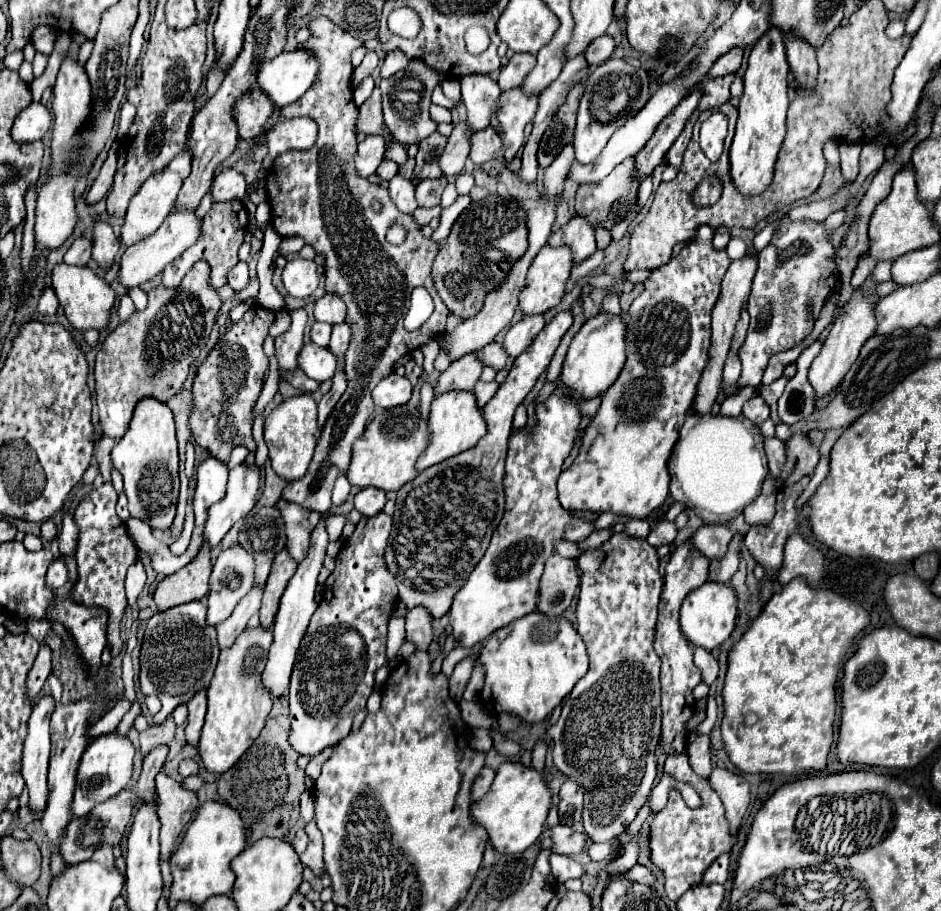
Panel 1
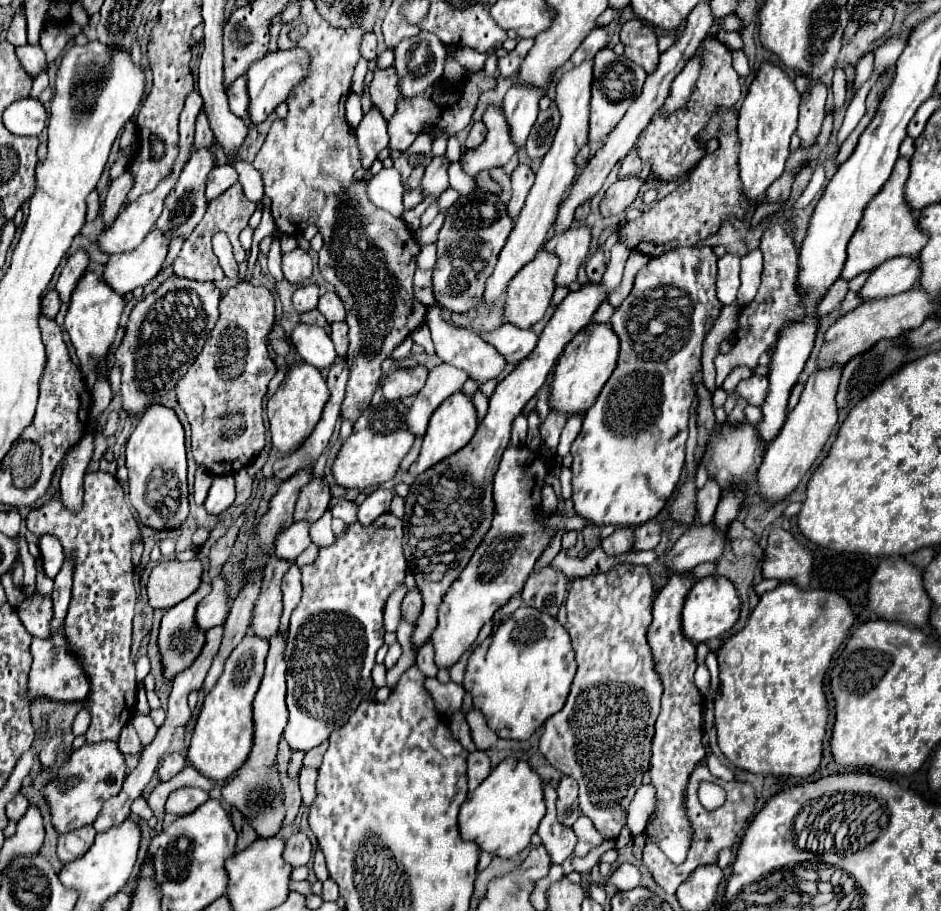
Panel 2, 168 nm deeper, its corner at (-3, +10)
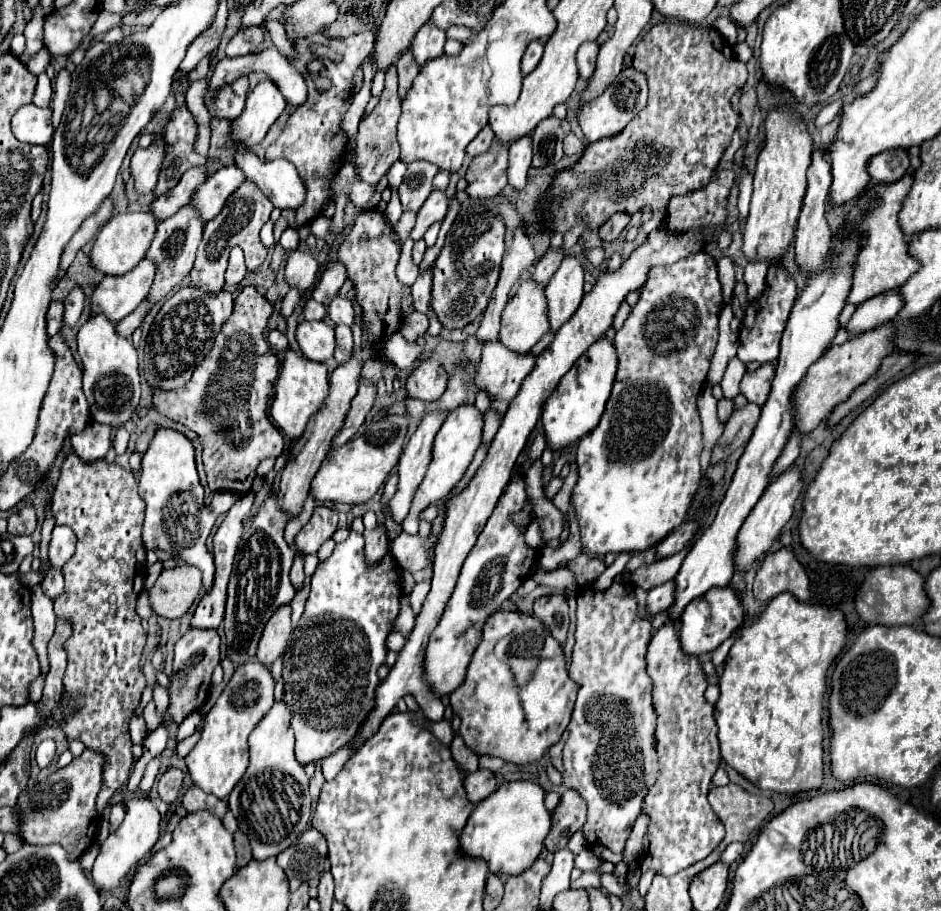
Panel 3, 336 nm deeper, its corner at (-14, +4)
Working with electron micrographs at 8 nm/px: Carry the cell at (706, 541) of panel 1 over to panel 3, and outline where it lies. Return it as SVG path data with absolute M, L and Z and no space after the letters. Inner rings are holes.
M671 581L651 589L647 593L647 617L655 617L657 613L665 611L673 601L673 591L675 591L675 583Z

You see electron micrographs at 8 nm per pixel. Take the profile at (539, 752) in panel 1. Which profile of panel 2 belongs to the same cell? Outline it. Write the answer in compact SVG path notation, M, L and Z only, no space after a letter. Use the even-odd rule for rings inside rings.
M547 783L544 785L543 791L546 815L538 827L538 835L542 839L542 845L548 849L552 863L562 863L564 859L568 859L574 853L578 837L572 827L566 827L556 819L556 789Z

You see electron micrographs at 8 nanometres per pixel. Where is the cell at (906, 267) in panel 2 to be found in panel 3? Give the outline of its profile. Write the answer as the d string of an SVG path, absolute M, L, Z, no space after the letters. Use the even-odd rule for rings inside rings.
M887 291L883 295L867 299L863 305L859 305L845 325L851 337L857 337L861 333L867 333L887 321L891 321L897 311L903 307L903 299L897 291Z

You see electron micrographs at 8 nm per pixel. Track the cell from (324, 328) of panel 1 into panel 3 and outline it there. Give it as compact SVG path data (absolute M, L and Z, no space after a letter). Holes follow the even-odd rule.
M309 299L305 303L305 313L303 315L305 315L307 321L321 321L325 317L325 305L317 303L315 299Z

